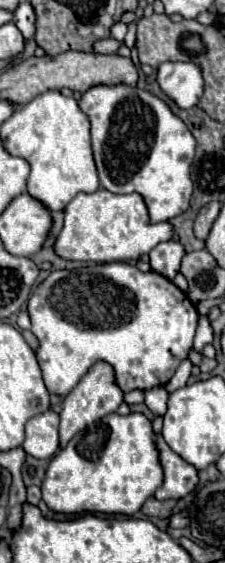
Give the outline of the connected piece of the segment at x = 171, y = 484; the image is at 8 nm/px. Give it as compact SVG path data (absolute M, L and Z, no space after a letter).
M156 435L156 447L160 453L160 465L164 469L164 483L156 489L156 499L180 499L194 491L198 485L198 471L166 447L162 435Z

